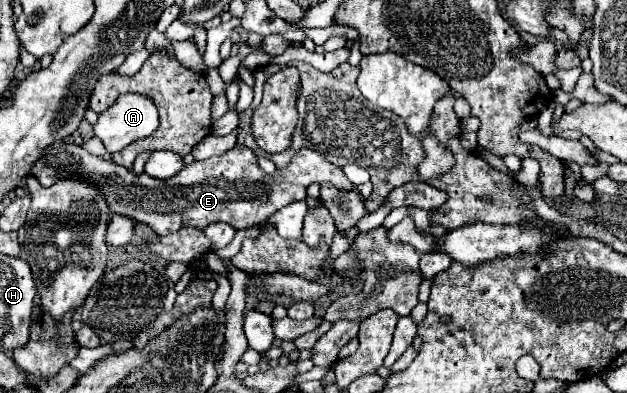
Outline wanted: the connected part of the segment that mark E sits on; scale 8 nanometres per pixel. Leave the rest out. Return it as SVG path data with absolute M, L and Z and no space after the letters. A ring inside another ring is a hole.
M56 142L48 146L48 150L44 150L42 160L38 160L30 172L40 180L42 186L52 186L56 180L64 178L88 180L108 200L108 206L114 214L140 220L148 224L158 236L172 234L184 226L204 230L214 222L226 222L236 230L260 224L282 206L304 200L306 188L314 182L330 182L340 190L354 188L342 168L330 164L328 160L324 160L324 156L320 156L320 152L310 148L296 152L286 168L276 169L270 176L264 176L258 166L258 156L250 148L234 146L222 156L200 162L196 160L190 166L184 166L176 176L158 180L146 176L146 172L136 174L134 170L118 166L112 160L92 156L82 146Z

